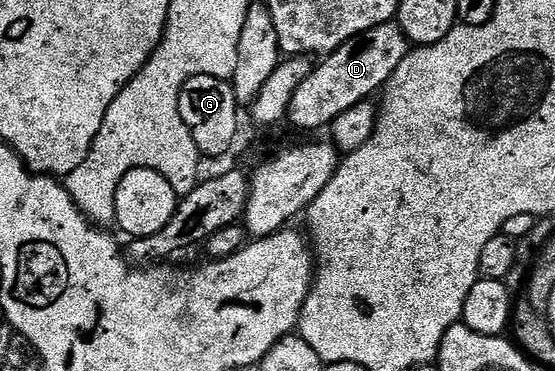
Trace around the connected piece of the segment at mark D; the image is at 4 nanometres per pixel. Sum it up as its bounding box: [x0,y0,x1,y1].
[287,21,409,131]

